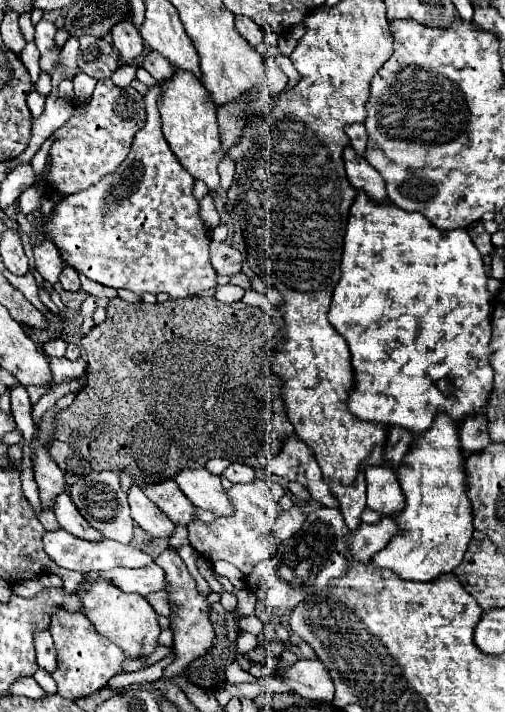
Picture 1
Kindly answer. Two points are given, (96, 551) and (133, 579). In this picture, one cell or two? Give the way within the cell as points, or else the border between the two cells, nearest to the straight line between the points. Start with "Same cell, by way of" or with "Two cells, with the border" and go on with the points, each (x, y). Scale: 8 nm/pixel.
Two cells, with the border (84, 575), (91, 572), (109, 571), (110, 569), (120, 567), (130, 569), (142, 568), (146, 565), (151, 565), (154, 563)

